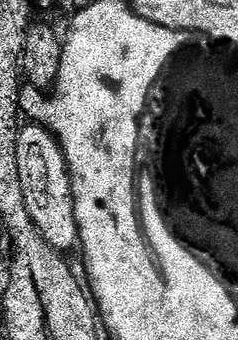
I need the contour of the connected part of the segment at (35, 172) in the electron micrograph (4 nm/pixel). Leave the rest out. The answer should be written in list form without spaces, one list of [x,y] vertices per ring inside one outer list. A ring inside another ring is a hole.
[[[26,124],[18,132],[18,148],[16,158],[20,164],[20,184],[24,184],[24,200],[28,204],[28,214],[32,216],[32,224],[40,232],[40,236],[53,250],[67,252],[79,245],[78,225],[76,224],[76,208],[74,207],[74,193],[70,183],[70,169],[66,166],[66,157],[57,138],[44,126]]]

